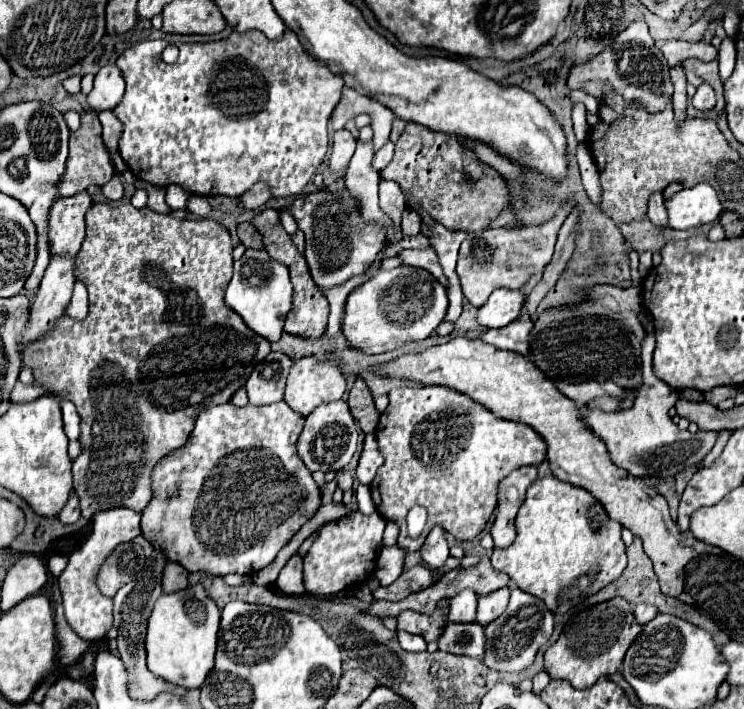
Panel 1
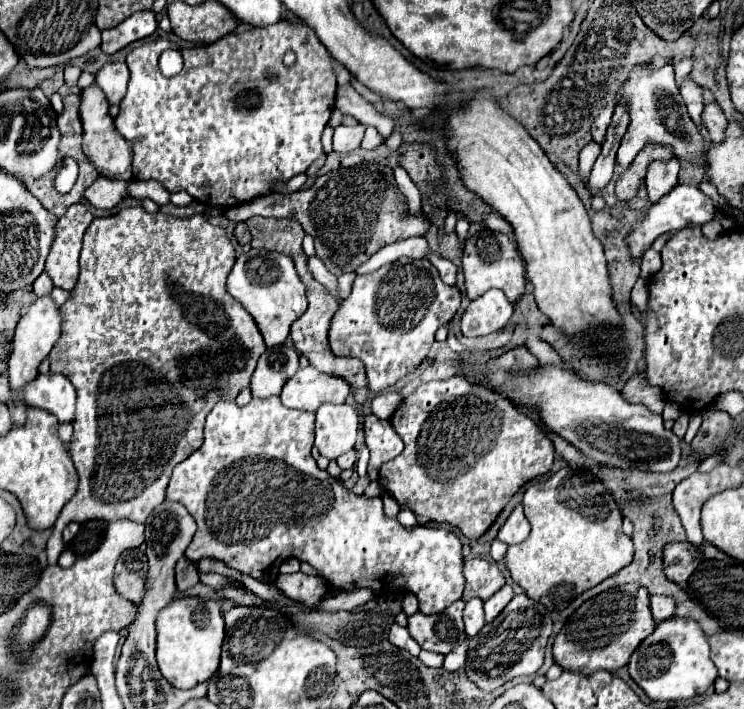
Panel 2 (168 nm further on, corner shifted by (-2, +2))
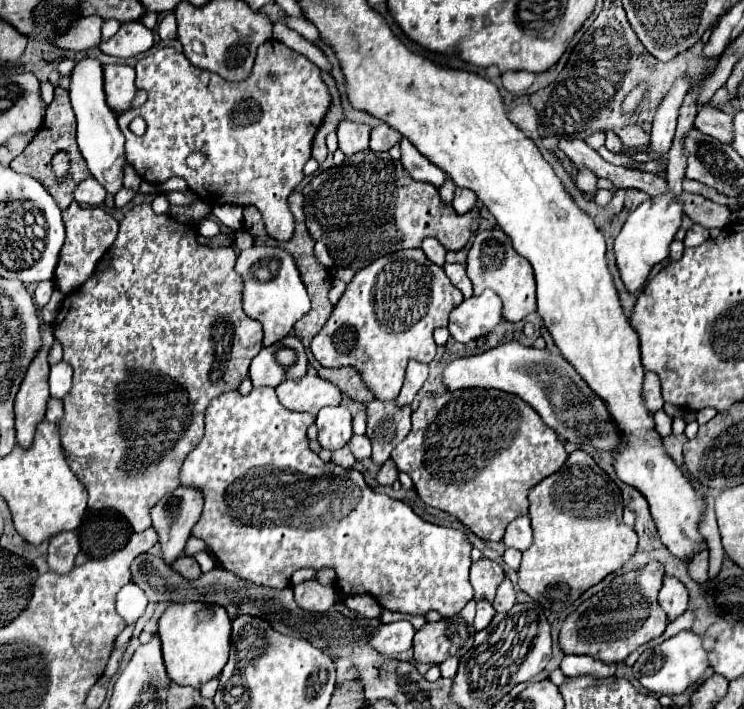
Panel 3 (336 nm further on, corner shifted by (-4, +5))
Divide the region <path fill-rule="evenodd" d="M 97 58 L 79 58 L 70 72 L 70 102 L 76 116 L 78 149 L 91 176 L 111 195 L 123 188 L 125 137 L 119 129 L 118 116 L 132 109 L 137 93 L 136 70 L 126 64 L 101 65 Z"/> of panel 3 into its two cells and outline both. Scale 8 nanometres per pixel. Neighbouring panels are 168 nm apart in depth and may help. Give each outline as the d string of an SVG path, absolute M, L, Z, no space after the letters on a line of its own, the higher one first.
M79 58L70 72L70 102L76 116L76 140L78 149L87 164L91 176L111 195L123 188L125 165L125 137L119 129L118 116L107 106L104 91L104 66L97 58Z
M123 63L104 65L103 82L107 106L115 116L132 109L131 103L138 91L134 67Z

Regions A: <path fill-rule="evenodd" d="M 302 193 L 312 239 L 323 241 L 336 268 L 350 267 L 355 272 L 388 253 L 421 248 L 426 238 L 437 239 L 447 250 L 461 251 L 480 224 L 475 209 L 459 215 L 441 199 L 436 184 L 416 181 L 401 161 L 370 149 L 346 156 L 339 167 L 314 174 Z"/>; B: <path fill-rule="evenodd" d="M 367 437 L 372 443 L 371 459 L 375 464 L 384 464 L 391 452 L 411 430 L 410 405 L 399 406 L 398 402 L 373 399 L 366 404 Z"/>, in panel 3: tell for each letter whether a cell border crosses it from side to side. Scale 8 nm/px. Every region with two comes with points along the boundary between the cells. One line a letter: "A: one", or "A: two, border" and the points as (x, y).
A: one
B: one

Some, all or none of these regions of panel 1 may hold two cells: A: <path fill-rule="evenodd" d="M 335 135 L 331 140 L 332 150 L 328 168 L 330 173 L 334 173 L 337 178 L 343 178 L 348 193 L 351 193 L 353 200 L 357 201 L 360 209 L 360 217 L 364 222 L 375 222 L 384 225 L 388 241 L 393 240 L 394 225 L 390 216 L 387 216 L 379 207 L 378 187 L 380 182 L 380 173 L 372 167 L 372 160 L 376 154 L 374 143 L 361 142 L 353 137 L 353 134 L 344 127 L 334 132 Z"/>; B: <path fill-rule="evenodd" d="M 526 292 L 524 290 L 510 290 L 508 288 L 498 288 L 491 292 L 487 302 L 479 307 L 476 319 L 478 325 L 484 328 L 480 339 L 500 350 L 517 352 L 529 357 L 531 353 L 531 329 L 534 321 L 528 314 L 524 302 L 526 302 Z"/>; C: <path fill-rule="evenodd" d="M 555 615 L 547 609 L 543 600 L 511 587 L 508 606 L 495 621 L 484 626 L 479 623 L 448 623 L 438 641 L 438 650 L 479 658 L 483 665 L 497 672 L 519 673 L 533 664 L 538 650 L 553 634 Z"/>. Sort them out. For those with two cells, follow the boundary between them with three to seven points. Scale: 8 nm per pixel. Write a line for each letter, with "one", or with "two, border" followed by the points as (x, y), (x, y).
A: two, border (358, 141), (343, 173), (343, 177)
B: two, border (524, 305), (518, 316), (507, 325), (500, 328), (484, 329)
C: two, border (484, 627), (485, 648), (480, 659)

